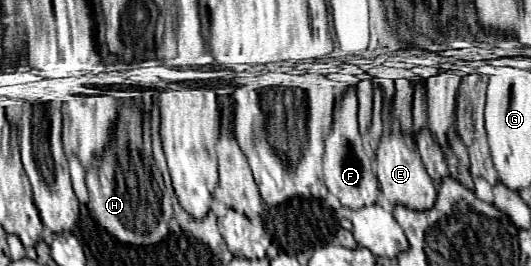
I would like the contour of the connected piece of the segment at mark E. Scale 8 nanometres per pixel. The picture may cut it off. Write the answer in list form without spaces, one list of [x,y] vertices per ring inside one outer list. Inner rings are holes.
[[[385,137],[379,143],[379,149],[377,149],[377,179],[379,179],[383,195],[395,205],[405,205],[409,209],[427,211],[427,209],[433,207],[433,203],[437,199],[435,185],[433,185],[431,177],[427,175],[423,163],[421,163],[421,157],[405,145],[403,137]]]

